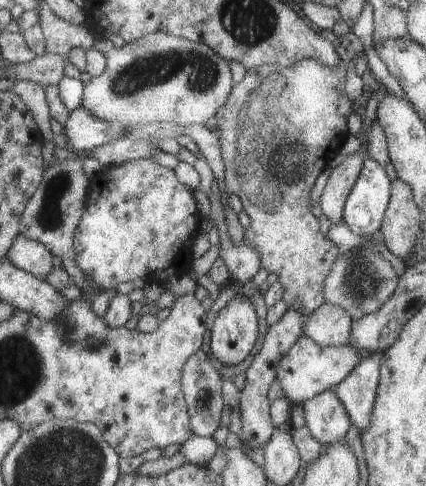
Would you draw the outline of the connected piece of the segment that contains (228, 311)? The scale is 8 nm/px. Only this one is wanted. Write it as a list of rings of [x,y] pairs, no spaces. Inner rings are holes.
[[[244,295],[234,297],[219,308],[211,329],[210,347],[214,357],[234,367],[248,357],[260,331],[256,306]]]

